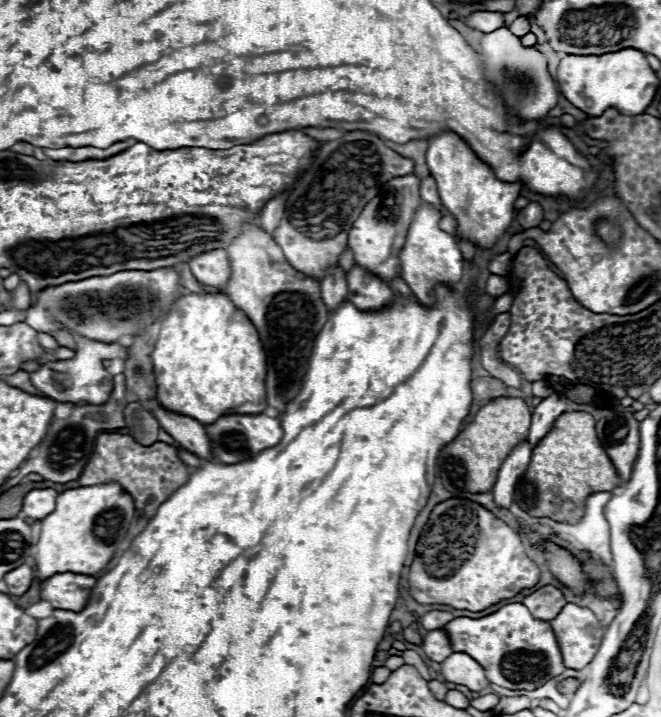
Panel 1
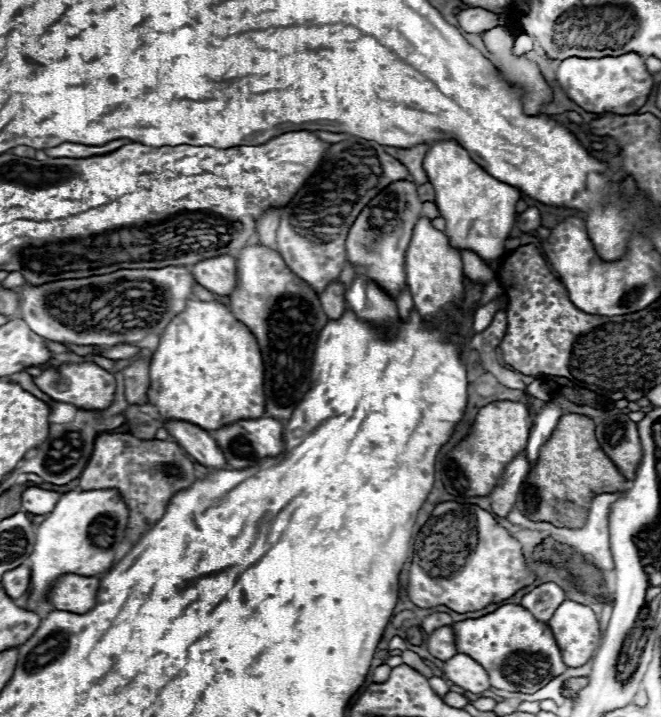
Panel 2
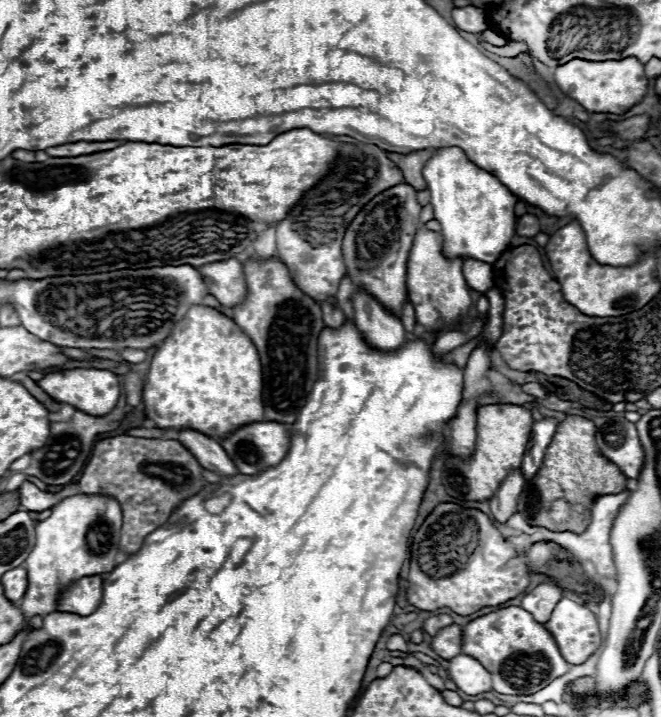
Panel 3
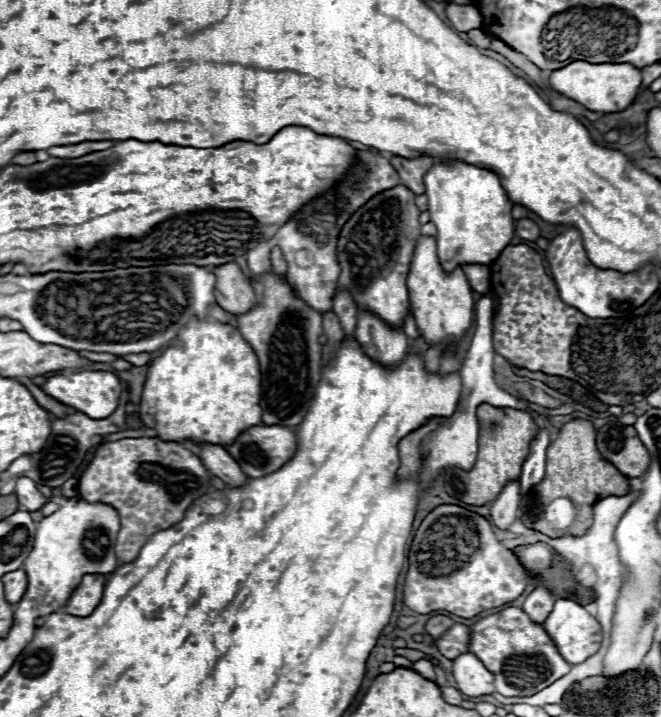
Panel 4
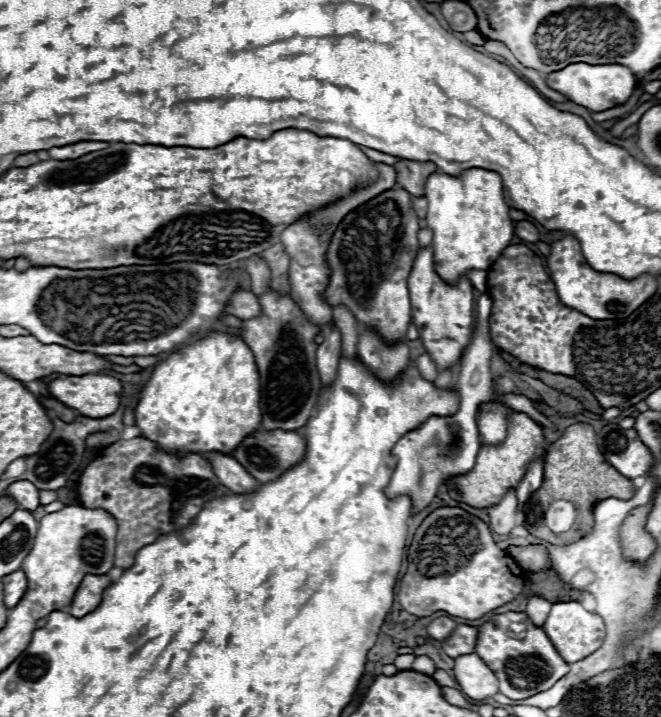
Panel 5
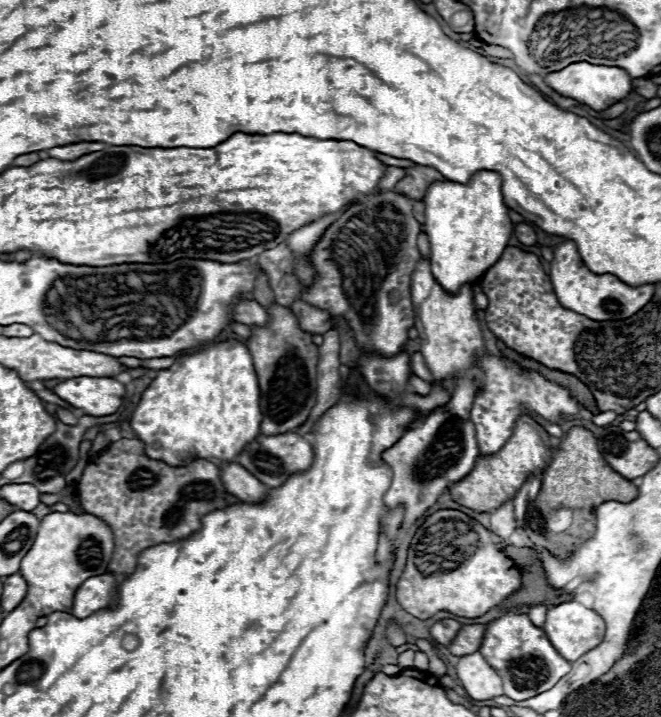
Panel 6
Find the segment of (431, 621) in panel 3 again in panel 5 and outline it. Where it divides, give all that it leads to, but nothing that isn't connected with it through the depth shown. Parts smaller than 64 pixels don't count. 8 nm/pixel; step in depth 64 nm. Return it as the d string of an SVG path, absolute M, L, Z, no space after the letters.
M442 616L442 618L436 618L434 622L428 624L428 634L430 634L430 638L434 638L438 642L444 642L456 630L456 626L458 624L454 620Z

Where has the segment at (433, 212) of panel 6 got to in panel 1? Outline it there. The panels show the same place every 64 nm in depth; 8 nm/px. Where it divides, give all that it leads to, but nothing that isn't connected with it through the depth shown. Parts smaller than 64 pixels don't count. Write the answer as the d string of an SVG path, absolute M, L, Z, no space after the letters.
M442 132L428 140L426 166L430 176L436 180L438 196L444 208L458 220L456 234L480 248L492 248L508 230L514 218L514 202L520 196L522 184L508 184L498 180L492 168L484 164L454 132Z

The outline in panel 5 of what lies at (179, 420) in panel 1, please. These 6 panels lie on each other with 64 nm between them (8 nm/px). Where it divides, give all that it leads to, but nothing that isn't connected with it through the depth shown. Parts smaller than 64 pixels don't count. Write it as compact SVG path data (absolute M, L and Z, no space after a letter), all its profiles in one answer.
M212 452L210 462L220 484L224 484L234 494L248 494L248 490L256 490L256 486L260 486L260 482L254 476L250 476L244 470L244 466L236 462L232 456Z

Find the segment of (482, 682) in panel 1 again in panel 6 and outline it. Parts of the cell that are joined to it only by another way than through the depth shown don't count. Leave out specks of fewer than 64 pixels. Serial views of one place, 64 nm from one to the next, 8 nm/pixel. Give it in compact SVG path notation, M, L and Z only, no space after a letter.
M480 652L462 656L456 664L456 678L472 700L490 700L504 694L500 674Z

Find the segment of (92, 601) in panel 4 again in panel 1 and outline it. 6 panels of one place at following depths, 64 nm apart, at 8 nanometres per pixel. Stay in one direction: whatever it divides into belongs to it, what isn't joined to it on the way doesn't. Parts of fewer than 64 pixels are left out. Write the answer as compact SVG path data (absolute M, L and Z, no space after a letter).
M54 574L42 584L40 598L48 600L58 610L80 612L88 604L92 586L96 586L96 578L84 574Z

